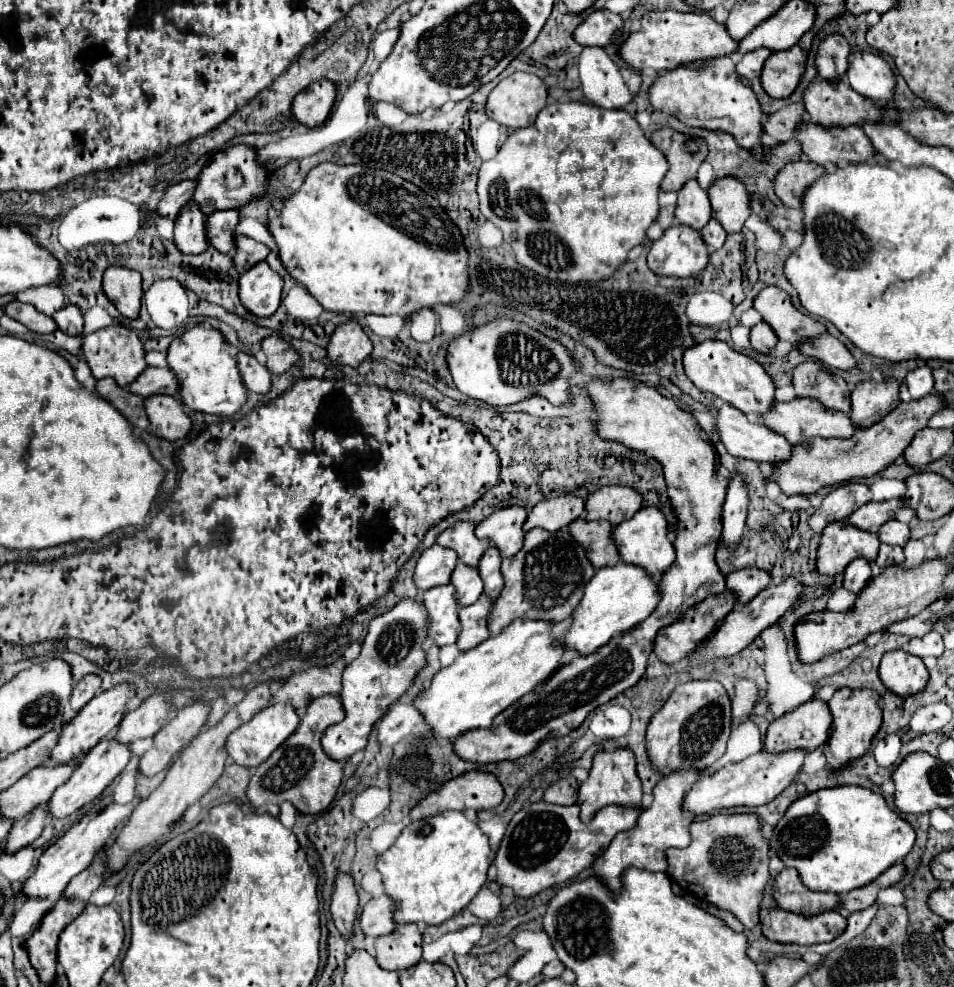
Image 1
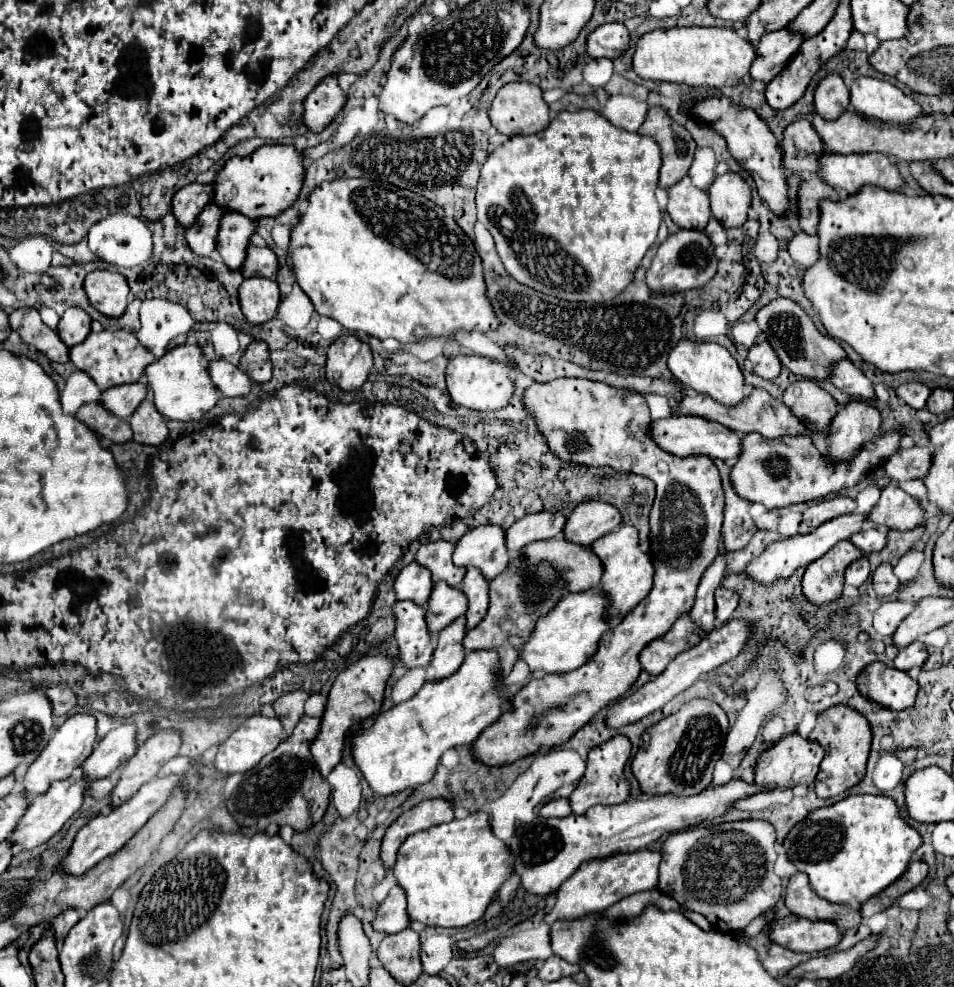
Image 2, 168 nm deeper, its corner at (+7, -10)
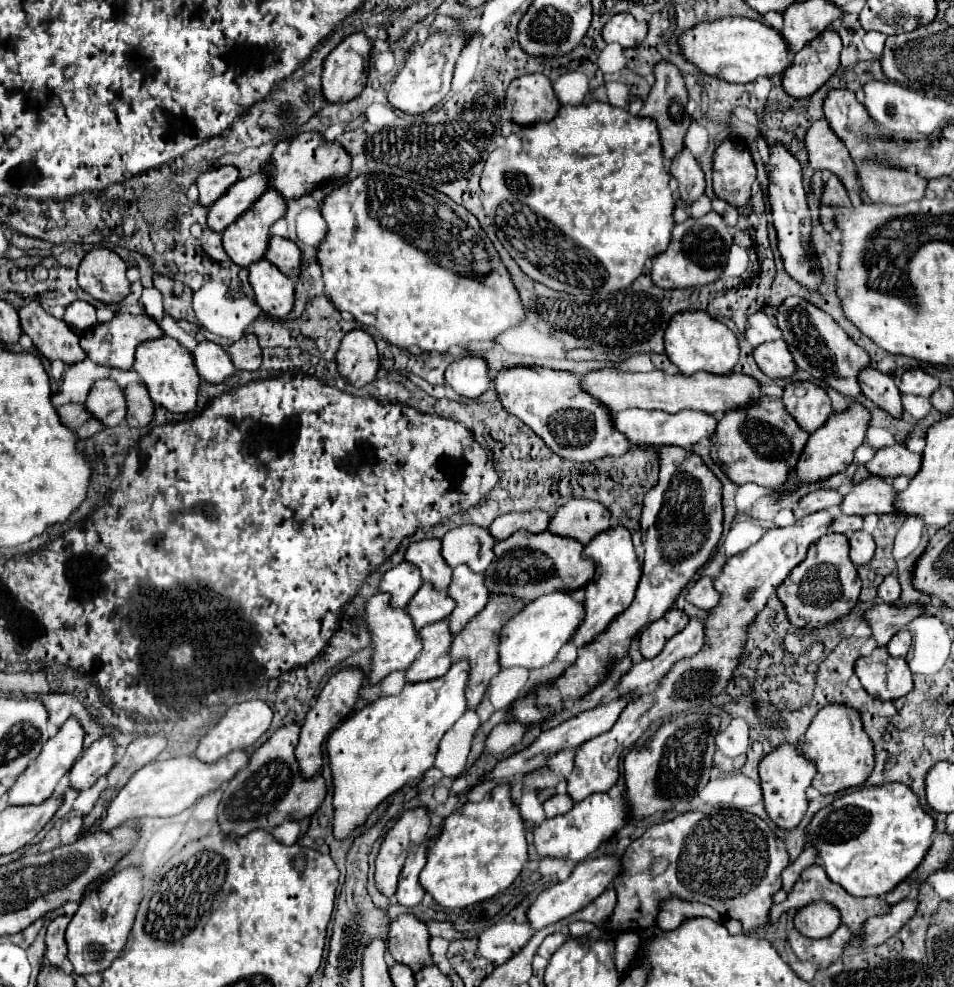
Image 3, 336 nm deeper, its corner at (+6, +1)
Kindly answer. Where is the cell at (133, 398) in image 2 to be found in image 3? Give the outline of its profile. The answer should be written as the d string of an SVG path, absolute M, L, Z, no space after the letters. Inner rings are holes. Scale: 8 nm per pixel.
M98 379L98 381L92 385L90 395L88 395L88 399L86 399L84 405L86 405L88 413L90 413L94 419L98 419L102 425L106 425L106 427L116 427L116 425L122 423L124 417L126 417L126 399L122 397L122 389L120 389L114 381L110 381L110 379Z

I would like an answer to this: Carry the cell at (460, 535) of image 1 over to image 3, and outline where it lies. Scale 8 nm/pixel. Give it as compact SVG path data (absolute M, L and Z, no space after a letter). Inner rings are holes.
M424 539L418 543L412 543L404 555L404 561L416 565L422 573L424 583L432 583L434 589L446 591L450 585L452 569L442 561L442 555L438 553L440 541L438 539Z

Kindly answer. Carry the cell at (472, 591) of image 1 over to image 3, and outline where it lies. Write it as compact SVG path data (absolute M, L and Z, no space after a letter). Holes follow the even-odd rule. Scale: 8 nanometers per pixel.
M422 585L406 609L414 627L422 629L424 625L444 621L454 611L454 601L450 601L444 591L438 593L436 589L430 589L430 585Z

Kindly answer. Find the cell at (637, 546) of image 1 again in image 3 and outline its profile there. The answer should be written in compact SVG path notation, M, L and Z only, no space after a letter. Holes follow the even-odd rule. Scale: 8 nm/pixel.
M622 525L610 527L608 531L602 531L598 537L594 537L594 541L590 541L590 545L584 547L584 557L594 561L596 575L584 587L584 601L582 603L584 603L586 615L582 619L582 625L578 625L578 629L574 631L574 635L568 641L578 649L592 643L600 633L604 633L608 629L608 625L620 613L624 613L630 607L634 593L636 593L636 587L638 587L638 581L640 581L640 573L642 573L642 567L640 567L636 553L634 553L630 531Z

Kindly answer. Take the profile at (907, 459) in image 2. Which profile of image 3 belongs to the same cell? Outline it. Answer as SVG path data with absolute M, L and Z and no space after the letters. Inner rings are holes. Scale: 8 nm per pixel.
M890 445L876 451L876 455L866 463L866 469L870 475L888 479L888 477L914 477L918 473L918 465L922 461L922 455L910 453L906 445Z

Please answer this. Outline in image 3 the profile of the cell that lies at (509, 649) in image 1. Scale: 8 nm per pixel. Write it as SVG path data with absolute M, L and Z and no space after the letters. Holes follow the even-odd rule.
M452 663L444 677L408 683L398 695L380 697L350 715L326 741L328 765L334 783L332 831L338 841L362 827L376 807L410 779L422 777L434 767L442 735L466 713L466 665Z

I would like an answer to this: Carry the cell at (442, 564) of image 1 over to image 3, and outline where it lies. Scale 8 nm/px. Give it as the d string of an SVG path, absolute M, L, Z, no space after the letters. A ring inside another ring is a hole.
M402 561L400 565L384 573L384 577L380 579L378 591L390 595L392 607L406 607L410 597L420 589L420 585L422 585L422 579L418 577L418 569Z

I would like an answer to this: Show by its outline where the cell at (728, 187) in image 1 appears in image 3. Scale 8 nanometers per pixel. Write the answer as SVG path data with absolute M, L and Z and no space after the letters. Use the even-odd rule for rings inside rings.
M726 137L714 151L714 191L734 207L750 201L756 167L750 151L738 139Z

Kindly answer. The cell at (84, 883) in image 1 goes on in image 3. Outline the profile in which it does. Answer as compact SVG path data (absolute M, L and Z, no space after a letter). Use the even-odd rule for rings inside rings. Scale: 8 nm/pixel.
M60 915L56 917L50 925L48 925L48 933L46 933L46 961L52 967L62 967L64 959L66 959L66 941L64 941L64 931L70 923L68 915Z

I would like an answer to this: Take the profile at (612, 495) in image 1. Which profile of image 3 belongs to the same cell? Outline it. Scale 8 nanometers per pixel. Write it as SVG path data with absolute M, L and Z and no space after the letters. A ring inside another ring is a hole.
M570 499L550 519L548 529L560 537L574 537L588 545L598 533L610 529L610 513L598 501Z

